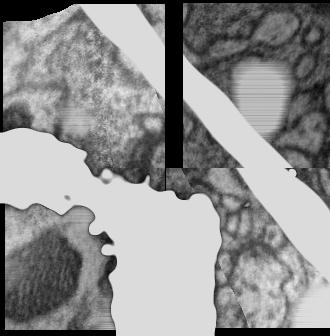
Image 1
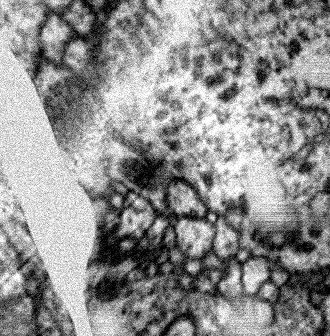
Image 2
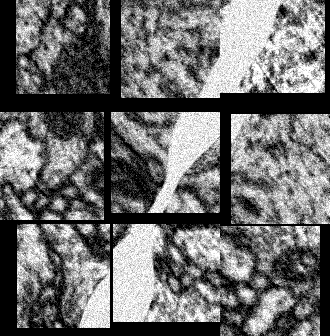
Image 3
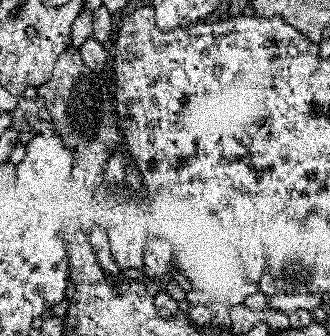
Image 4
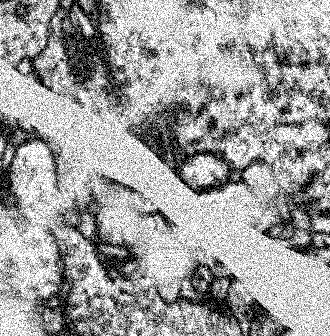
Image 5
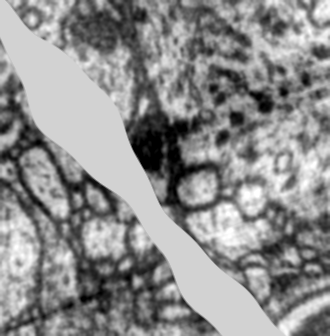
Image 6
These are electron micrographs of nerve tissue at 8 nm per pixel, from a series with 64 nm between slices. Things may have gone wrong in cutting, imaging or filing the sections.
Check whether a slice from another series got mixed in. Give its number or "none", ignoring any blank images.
1

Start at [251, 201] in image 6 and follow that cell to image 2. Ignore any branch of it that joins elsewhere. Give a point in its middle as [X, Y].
[225, 242]

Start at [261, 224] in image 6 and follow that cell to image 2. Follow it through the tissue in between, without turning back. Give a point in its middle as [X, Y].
[195, 237]

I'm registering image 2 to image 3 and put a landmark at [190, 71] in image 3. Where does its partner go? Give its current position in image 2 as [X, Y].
[200, 77]

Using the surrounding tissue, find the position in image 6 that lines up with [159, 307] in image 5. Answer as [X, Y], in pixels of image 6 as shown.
[134, 325]

